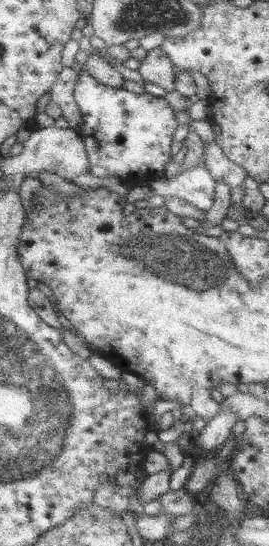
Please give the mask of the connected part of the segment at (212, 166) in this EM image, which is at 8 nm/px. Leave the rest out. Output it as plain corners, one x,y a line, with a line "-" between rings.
214,141
210,143
203,142
202,148
204,167
215,181
225,182
229,189
243,185
246,171
227,159
219,145

